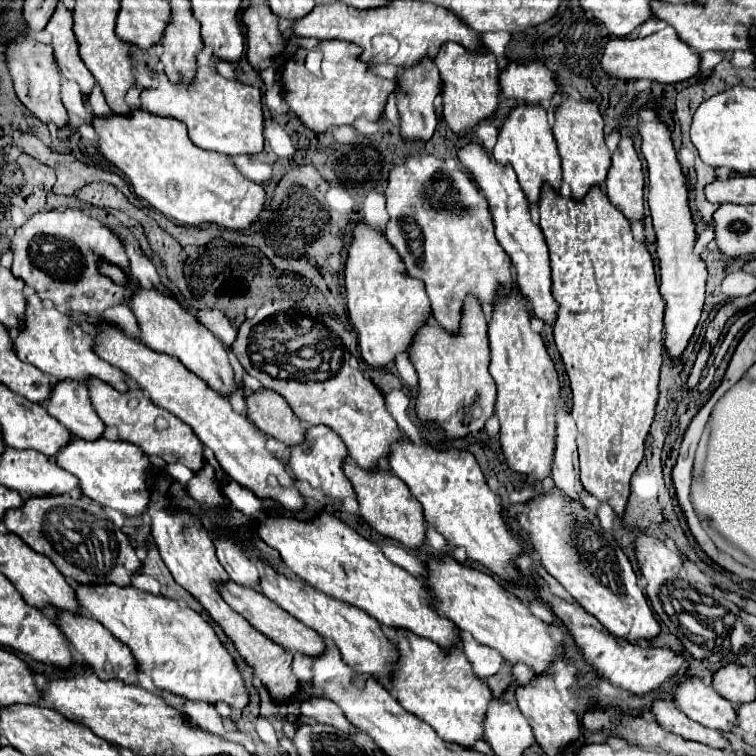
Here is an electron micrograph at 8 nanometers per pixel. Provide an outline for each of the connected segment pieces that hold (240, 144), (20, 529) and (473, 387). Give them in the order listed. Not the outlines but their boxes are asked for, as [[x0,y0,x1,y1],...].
[[141,65,263,155],[3,493,141,585],[409,297,495,439]]

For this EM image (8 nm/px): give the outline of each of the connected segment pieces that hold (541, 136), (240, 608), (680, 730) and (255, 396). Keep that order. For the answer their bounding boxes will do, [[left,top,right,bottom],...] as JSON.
[[493,103,561,201],[219,581,325,657],[651,699,729,749],[245,389,305,445]]

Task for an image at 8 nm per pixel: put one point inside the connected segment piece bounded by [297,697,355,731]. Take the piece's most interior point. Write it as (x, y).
(313, 709)

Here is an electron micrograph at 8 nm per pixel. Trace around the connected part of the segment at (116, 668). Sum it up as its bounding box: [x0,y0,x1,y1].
[55,613,137,683]

